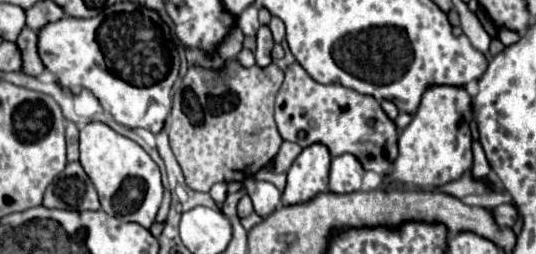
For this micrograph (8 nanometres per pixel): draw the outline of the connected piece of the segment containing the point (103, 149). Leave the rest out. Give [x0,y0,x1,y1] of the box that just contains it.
[80,123,162,229]

